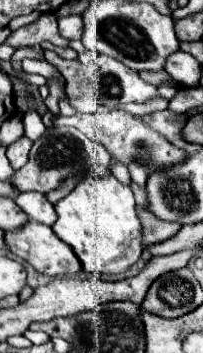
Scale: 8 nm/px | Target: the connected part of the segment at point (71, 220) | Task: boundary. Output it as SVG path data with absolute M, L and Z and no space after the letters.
M90 175L80 181L56 205L58 219L52 231L72 247L82 269L94 275L122 273L142 255L142 225L136 215L132 189L122 185L114 175Z

